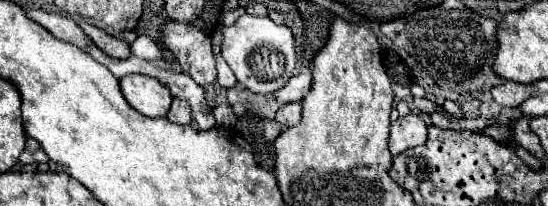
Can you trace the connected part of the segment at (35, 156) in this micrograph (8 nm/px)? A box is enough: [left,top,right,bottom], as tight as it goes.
[19,139,49,163]

